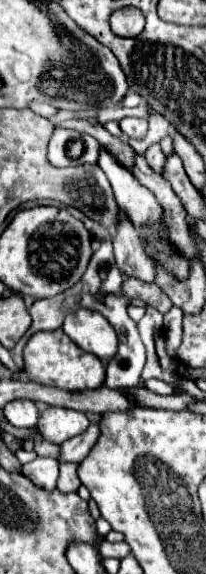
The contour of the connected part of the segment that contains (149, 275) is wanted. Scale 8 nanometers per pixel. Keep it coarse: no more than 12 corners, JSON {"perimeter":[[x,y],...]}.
{"perimeter":[[122,211],[116,223],[116,263],[148,283],[156,271],[140,233]]}

